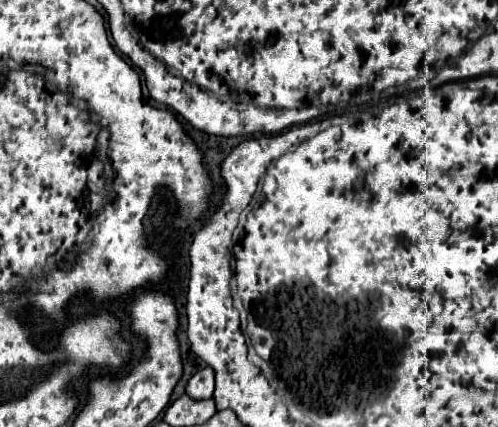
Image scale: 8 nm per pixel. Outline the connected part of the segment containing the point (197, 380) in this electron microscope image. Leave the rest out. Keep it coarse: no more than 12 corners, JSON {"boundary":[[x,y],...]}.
{"boundary":[[211,367],[195,373],[187,385],[193,399],[209,399],[215,391]]}

